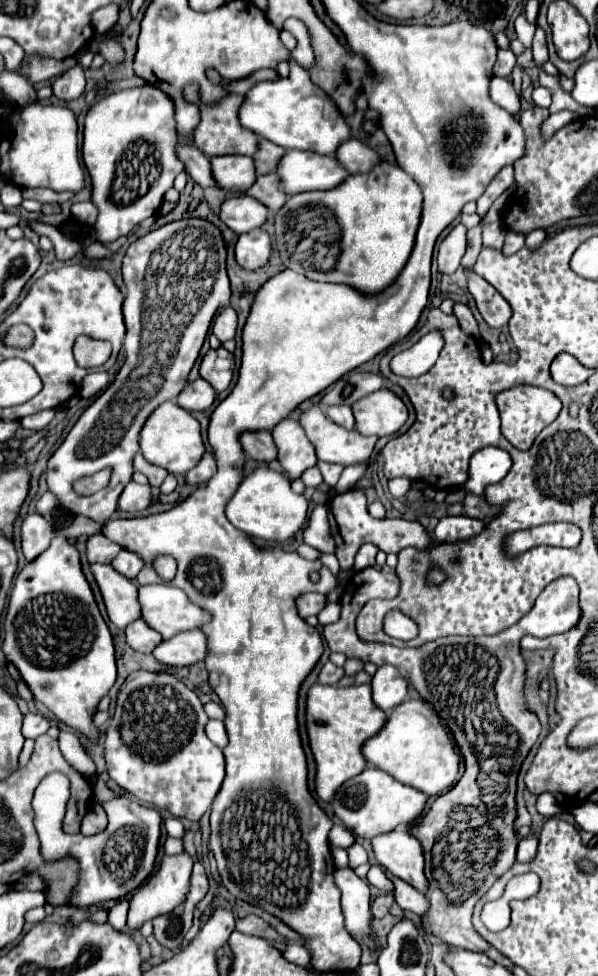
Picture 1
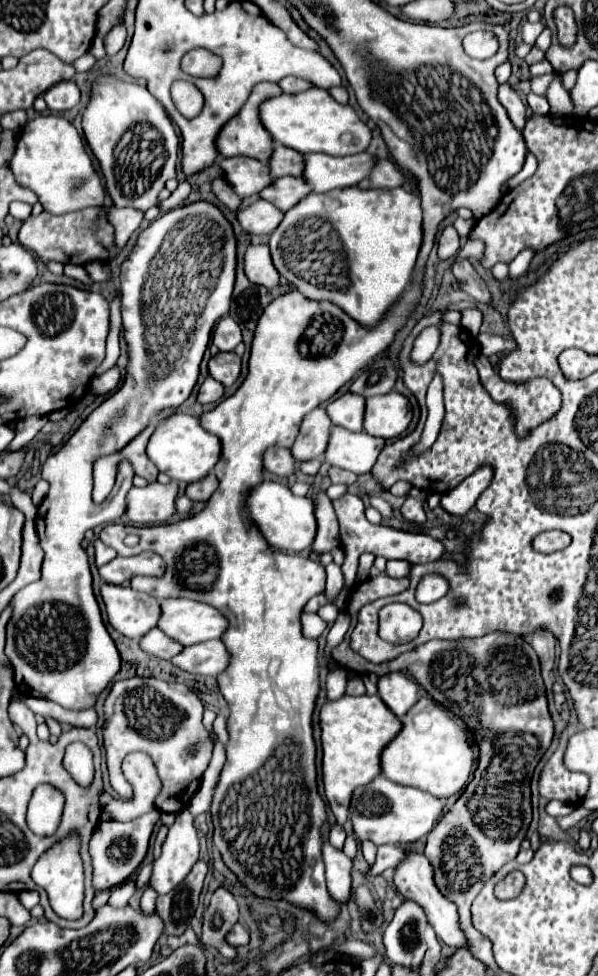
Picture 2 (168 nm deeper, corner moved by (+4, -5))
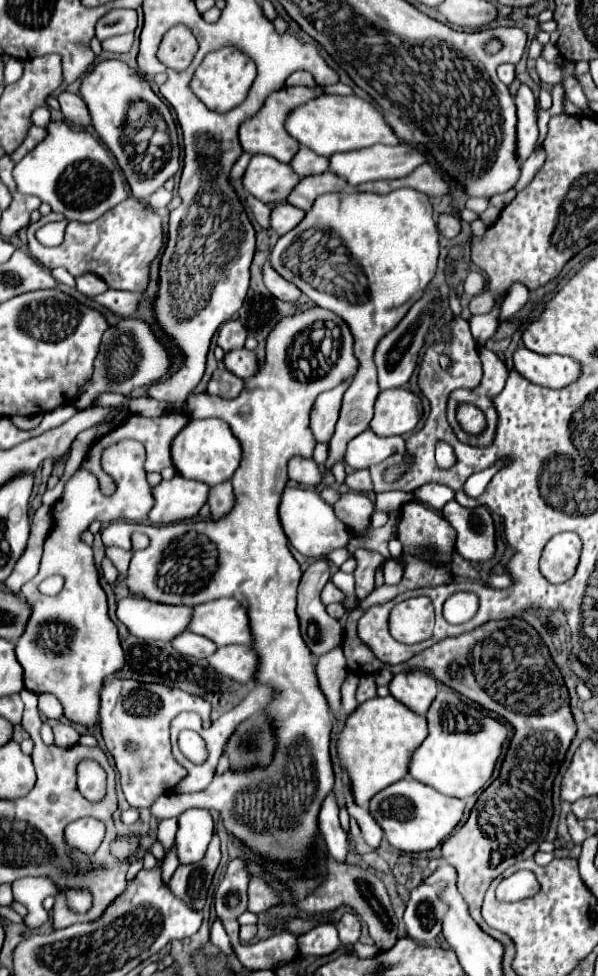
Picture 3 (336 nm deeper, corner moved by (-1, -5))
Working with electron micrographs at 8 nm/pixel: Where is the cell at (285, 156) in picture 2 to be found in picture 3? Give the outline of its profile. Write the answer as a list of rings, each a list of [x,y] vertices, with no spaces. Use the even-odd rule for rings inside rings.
[[[302,147],[298,149],[298,153],[292,157],[290,161],[290,167],[300,175],[300,177],[306,177],[306,175],[316,175],[316,173],[324,173],[328,171],[328,159],[322,157],[322,155],[316,155],[314,151],[310,151],[308,147]]]

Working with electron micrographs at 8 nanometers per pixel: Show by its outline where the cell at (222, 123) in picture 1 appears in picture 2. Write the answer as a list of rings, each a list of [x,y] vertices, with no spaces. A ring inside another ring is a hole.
[[[259,83],[253,87],[247,103],[243,105],[243,109],[221,129],[219,133],[219,139],[217,139],[217,147],[219,147],[219,153],[223,157],[235,157],[235,155],[245,155],[245,157],[251,157],[251,159],[259,159],[263,163],[269,161],[271,153],[273,153],[273,137],[265,131],[261,119],[259,119],[259,103],[263,103],[265,99],[271,99],[271,97],[277,97],[281,95],[281,87],[277,83]]]

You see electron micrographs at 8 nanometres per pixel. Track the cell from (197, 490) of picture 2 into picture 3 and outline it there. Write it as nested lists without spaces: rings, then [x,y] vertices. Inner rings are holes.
[[[224,481],[224,483],[218,483],[216,487],[210,487],[208,505],[212,511],[212,519],[220,519],[222,515],[226,515],[232,509],[232,503],[234,503],[234,493],[232,493],[230,481]]]

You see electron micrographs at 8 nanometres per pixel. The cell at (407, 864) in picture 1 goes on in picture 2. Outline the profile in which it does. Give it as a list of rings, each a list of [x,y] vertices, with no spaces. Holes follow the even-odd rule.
[[[409,853],[407,859],[403,859],[403,861],[399,863],[399,867],[395,869],[393,881],[395,881],[397,891],[399,891],[405,899],[415,899],[415,901],[421,903],[421,907],[427,911],[429,923],[433,925],[437,937],[439,937],[443,943],[447,943],[447,945],[453,947],[453,949],[469,949],[469,941],[467,941],[467,937],[465,937],[465,933],[463,933],[463,929],[461,929],[461,925],[459,925],[459,911],[457,911],[455,903],[451,903],[449,899],[445,899],[445,897],[441,895],[441,891],[439,891],[437,885],[435,885],[433,873],[435,873],[435,869],[433,869],[433,865],[429,863],[427,857]]]

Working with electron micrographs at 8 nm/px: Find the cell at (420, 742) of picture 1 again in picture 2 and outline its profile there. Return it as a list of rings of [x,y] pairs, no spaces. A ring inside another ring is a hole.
[[[421,697],[413,711],[409,711],[401,721],[401,733],[385,747],[381,755],[383,775],[395,783],[419,787],[439,799],[453,797],[465,789],[471,773],[475,771],[475,755],[467,727],[431,697]]]

